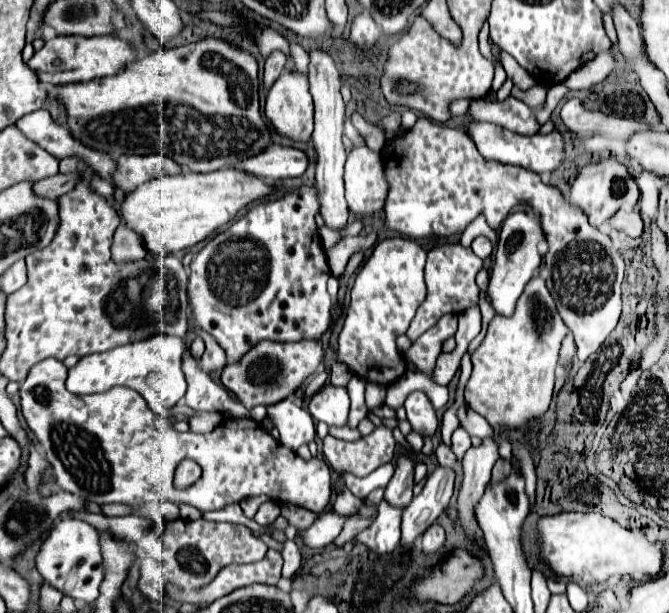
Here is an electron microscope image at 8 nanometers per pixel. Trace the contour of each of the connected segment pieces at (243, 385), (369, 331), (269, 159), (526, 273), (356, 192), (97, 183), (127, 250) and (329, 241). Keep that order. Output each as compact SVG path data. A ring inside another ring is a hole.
M321 338L299 340L299 342L273 342L261 340L241 360L227 364L221 370L221 384L229 388L239 402L251 410L257 404L273 406L293 394L297 394L305 382L325 366L325 350Z
M405 236L385 238L375 246L371 258L363 264L363 268L355 276L355 284L351 288L351 302L347 308L347 318L339 334L339 350L341 350L339 360L347 364L357 376L365 378L367 382L389 386L391 382L395 382L397 378L405 374L405 360L397 352L395 338L407 332L417 308L427 298L427 286L425 286L425 274L423 274L425 258L427 258L427 252L415 240L405 238Z
M269 146L261 156L253 160L245 160L237 164L237 168L245 168L245 172L253 172L253 176L261 176L265 180L283 180L297 178L309 166L309 158L303 150L291 146Z
M517 212L513 216L507 216L505 222L501 224L499 238L497 238L497 252L495 252L495 260L491 266L491 280L489 280L489 288L487 288L495 314L501 314L501 316L513 314L517 298L521 296L523 288L527 286L527 282L533 278L535 270L541 264L541 254L537 252L537 244L541 240L543 240L543 232L541 232L541 224L535 216Z
M367 146L353 148L345 164L345 198L349 210L356 215L379 212L387 192L389 182L381 154Z
M91 174L91 180L93 180L93 190L95 190L97 194L101 194L101 196L105 196L105 198L113 198L115 186L113 186L111 182L107 182L107 180L97 180L97 176L93 176L93 174Z
M121 224L115 232L113 246L111 246L113 260L141 260L147 256L147 250L143 248L143 240L137 232Z
M326 226L319 227L318 234L321 238L322 246L325 251L335 246L342 239L339 233L327 228Z

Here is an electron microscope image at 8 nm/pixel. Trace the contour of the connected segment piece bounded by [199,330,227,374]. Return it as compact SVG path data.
M199 330L199 336L203 338L203 342L205 342L205 354L201 356L201 360L199 360L199 368L203 370L203 372L207 372L207 374L211 374L211 372L215 372L215 370L221 370L225 364L227 364L227 360L225 360L225 352L223 352L223 348L217 344L217 340L213 340L213 336L209 336L205 330Z

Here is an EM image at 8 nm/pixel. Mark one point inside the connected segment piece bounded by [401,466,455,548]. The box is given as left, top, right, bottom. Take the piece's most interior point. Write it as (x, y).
(424, 509)

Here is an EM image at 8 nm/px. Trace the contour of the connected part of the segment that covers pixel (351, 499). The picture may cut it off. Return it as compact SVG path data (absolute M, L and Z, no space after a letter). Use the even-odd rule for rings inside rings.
M340 478L341 483L341 492L333 498L333 504L331 504L331 508L337 512L337 514L343 514L343 516L349 516L349 514L353 514L353 512L357 512L357 508L363 504L361 500L355 500L355 496L349 492L349 488L345 486L345 482Z

